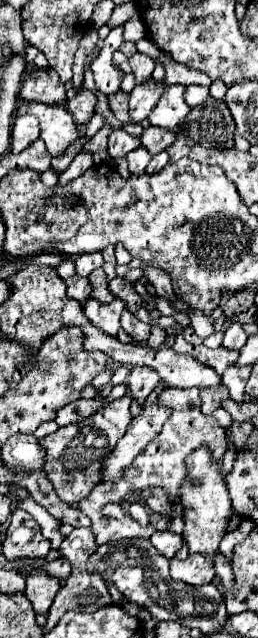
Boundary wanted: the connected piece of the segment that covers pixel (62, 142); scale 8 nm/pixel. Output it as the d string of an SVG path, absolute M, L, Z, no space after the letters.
M22 101L18 107L18 115L36 115L40 119L40 139L46 143L46 149L52 157L62 155L74 141L80 139L78 127L64 105Z

